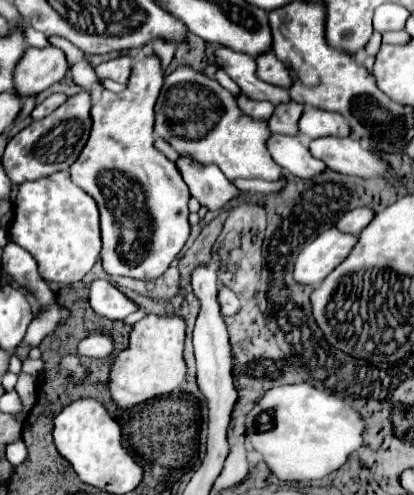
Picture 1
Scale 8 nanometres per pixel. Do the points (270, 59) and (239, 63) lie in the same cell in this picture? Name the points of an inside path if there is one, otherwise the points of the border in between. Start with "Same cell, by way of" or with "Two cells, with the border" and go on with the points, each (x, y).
Two cells, with the border (256, 59), (256, 74), (262, 80), (264, 80), (264, 82), (269, 82), (270, 84), (289, 89)

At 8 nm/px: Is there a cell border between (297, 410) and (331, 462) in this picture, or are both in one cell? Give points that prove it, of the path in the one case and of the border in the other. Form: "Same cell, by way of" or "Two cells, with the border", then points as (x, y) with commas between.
Same cell, by way of (307, 441)

